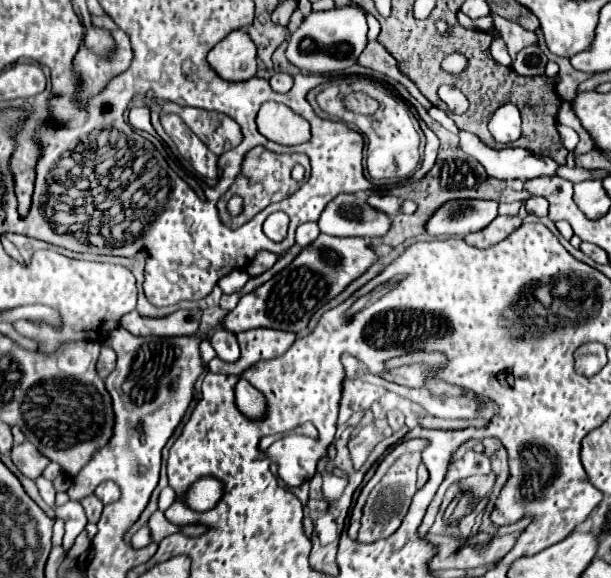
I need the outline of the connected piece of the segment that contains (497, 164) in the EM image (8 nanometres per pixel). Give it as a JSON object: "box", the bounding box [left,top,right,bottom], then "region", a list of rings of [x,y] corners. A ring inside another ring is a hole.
{"box":[460,132,558,180],"region":[[[460,132],[460,148],[484,164],[486,172],[496,178],[530,180],[538,176],[554,176],[558,164],[548,156],[536,156],[526,148],[490,148],[478,136]]]}

